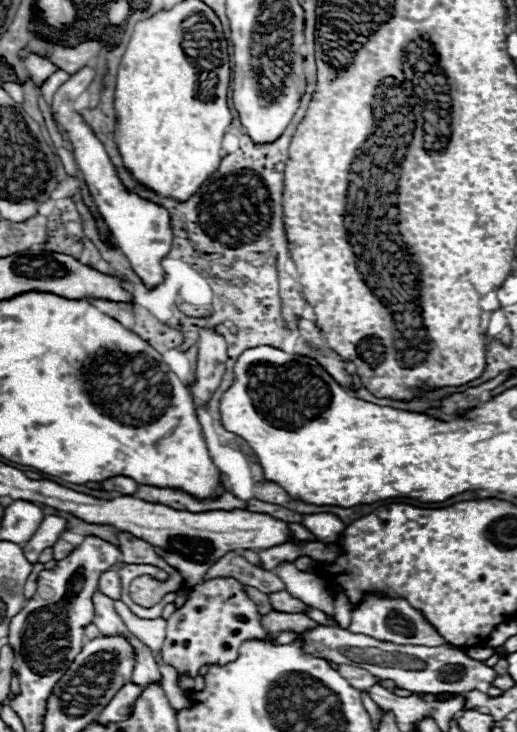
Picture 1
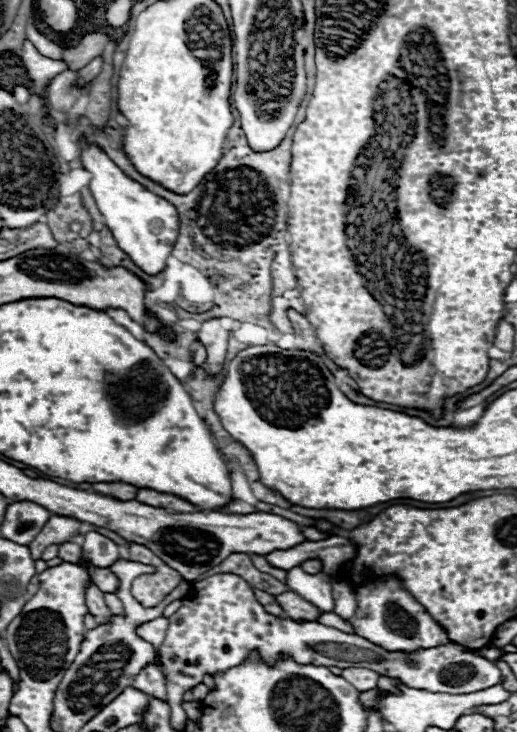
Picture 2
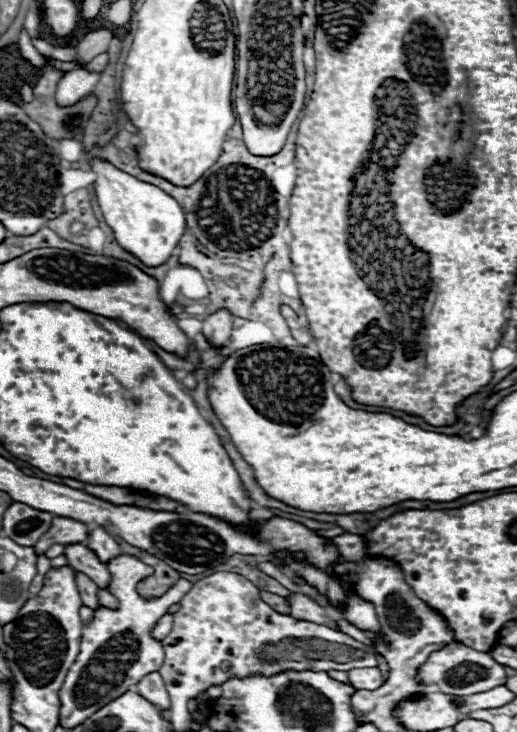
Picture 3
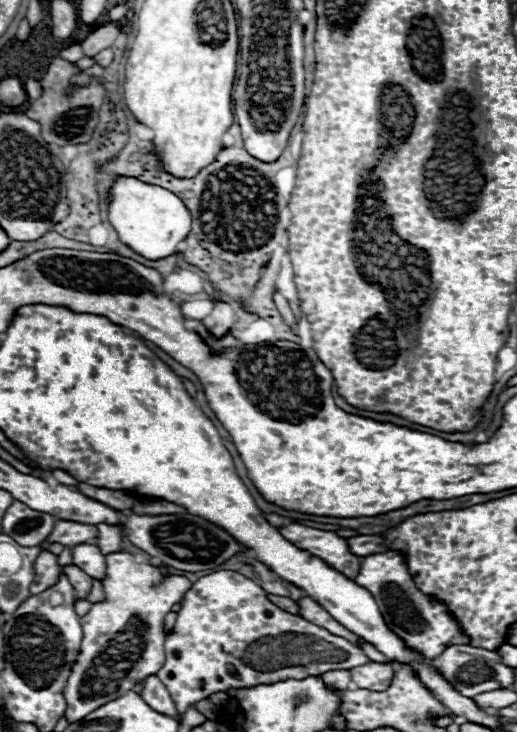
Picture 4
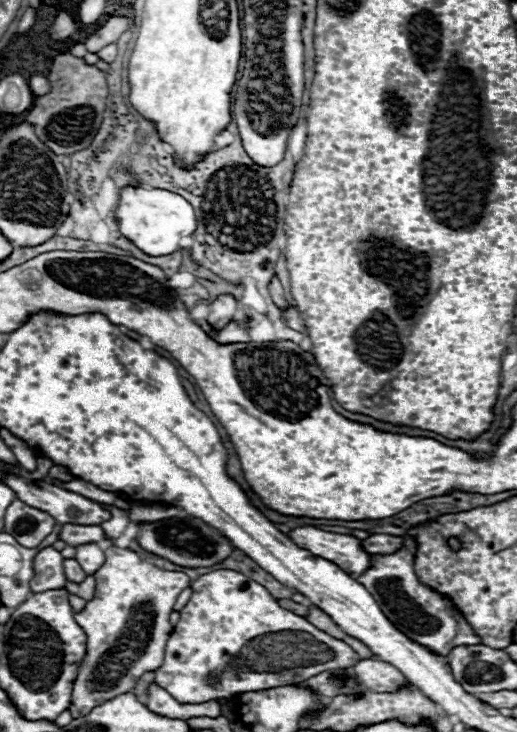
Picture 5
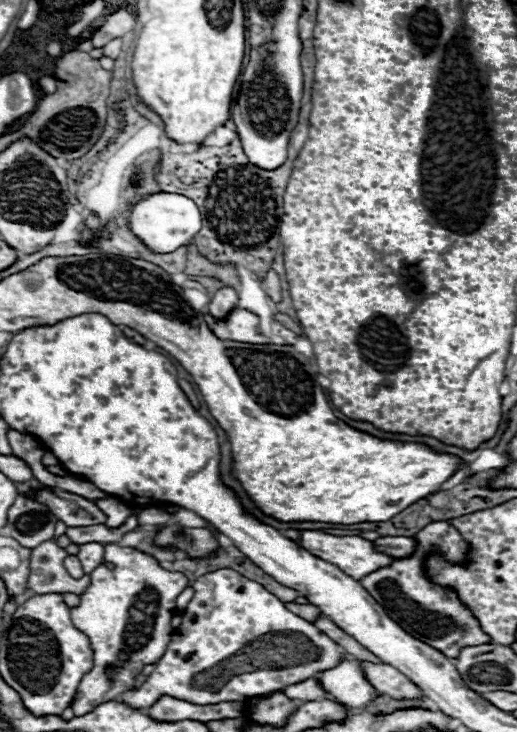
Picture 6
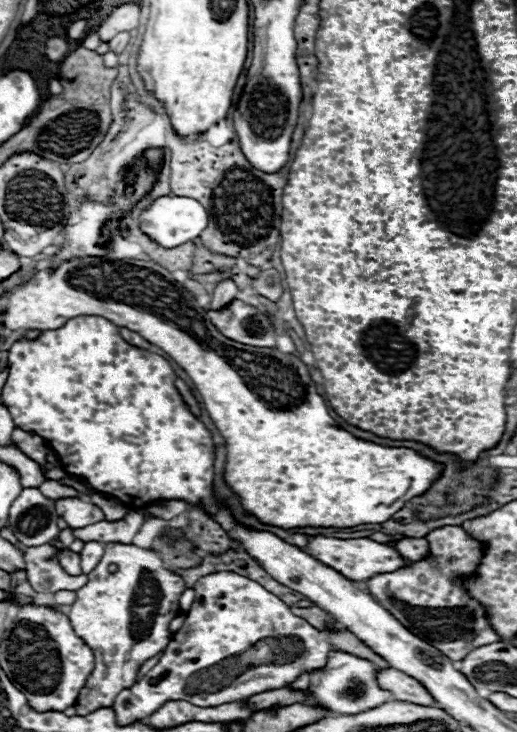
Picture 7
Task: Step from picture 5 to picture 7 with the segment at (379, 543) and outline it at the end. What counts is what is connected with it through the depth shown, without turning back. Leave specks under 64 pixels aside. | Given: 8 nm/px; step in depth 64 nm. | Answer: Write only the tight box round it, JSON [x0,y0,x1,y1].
[390,538,430,562]

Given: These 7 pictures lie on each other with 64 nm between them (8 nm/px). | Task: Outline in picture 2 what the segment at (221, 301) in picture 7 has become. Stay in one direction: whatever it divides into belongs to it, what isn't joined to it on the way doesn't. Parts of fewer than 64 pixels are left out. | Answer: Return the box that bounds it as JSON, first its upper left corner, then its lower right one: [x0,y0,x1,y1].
[198,318,228,372]

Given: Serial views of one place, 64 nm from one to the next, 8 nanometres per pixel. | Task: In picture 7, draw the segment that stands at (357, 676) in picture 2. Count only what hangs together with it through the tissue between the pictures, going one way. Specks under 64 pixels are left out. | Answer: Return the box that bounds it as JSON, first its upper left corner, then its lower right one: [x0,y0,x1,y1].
[378,668,436,706]

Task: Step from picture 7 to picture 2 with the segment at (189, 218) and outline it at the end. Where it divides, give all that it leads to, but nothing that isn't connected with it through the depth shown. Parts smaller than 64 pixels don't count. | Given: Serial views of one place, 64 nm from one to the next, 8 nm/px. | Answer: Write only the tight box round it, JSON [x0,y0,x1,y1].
[82,144,180,274]

